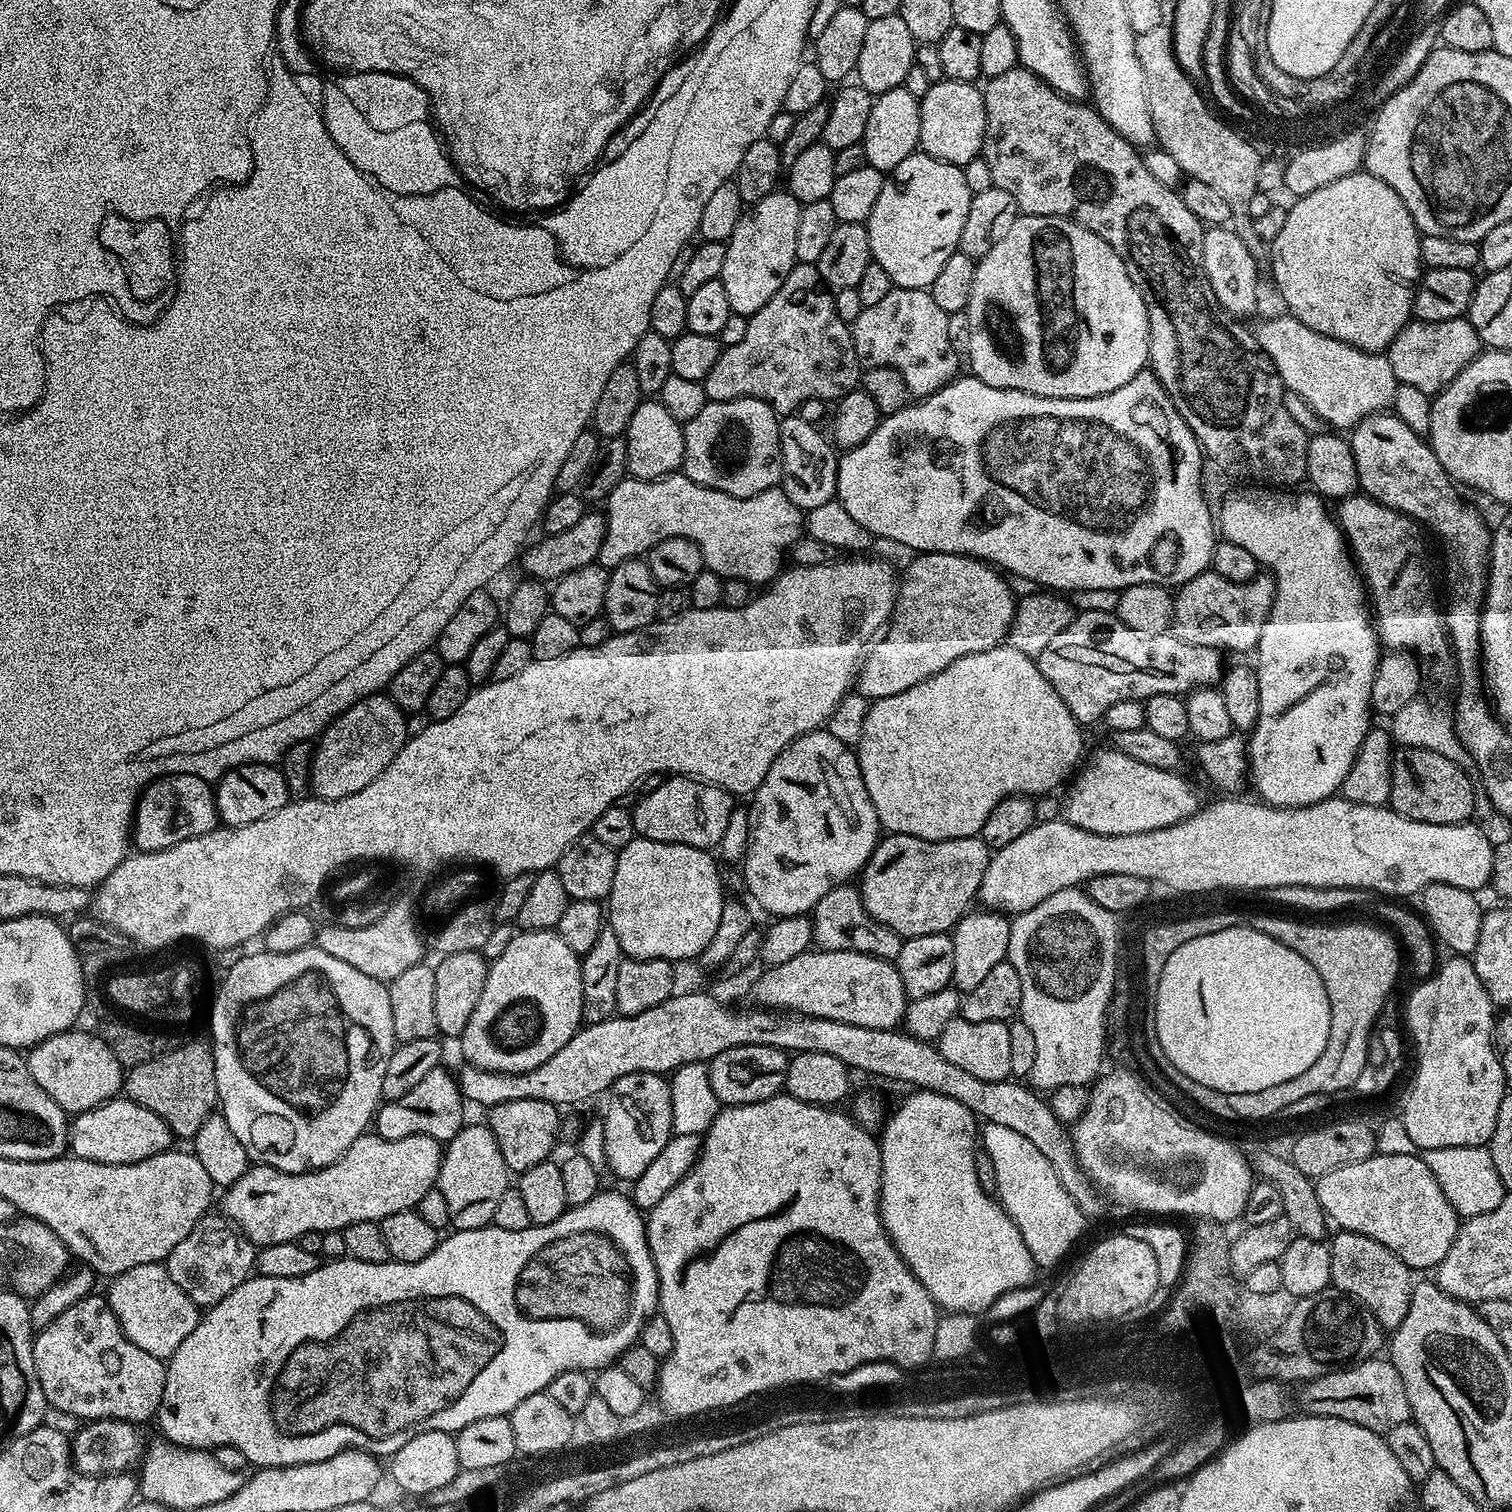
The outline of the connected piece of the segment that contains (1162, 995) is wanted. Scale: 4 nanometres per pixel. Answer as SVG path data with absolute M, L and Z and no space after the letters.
M1237 926L1202 934L1178 946L1178 950L1174 950L1170 958L1166 958L1159 972L1160 981L1156 988L1154 984L1154 1038L1162 1046L1162 1050L1166 1050L1166 1058L1179 1072L1186 1074L1186 1078L1194 1078L1194 1082L1202 1086L1210 1086L1210 1090L1227 1096L1250 1094L1254 1090L1266 1090L1282 1082L1290 1082L1290 1078L1298 1078L1298 1074L1310 1070L1310 1066L1318 1062L1318 1054L1326 1050L1326 1038L1330 1034L1330 1002L1326 998L1326 986L1322 986L1322 978L1318 978L1314 966L1310 966L1310 962L1306 962L1302 954L1294 954L1294 950L1282 946L1282 942L1250 926Z

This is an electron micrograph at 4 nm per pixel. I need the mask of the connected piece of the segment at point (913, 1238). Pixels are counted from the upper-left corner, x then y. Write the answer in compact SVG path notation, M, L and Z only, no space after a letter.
M923 1090L909 1093L893 1112L891 1109L882 1125L884 1136L879 1137L882 1158L880 1217L884 1229L914 1278L926 1286L930 1298L945 1313L984 1314L1000 1295L1031 1285L1038 1266L1003 1204L982 1190L978 1182L974 1170L978 1144L972 1141L972 1135L978 1132L978 1118L962 1106L962 1102L954 1102L954 1098L946 1098L946 1094Z

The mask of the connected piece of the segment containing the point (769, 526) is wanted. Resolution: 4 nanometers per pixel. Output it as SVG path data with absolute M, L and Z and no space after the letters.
M673 474L670 476L663 476L660 480L625 478L618 486L614 486L614 490L608 496L604 521L606 522L606 538L602 538L602 550L600 551L600 559L598 561L599 565L603 568L609 570L614 569L622 562L643 557L654 546L658 546L658 542L662 542L666 538L681 536L690 542L694 542L698 546L698 550L702 554L704 566L707 571L716 572L722 578L730 580L745 580L745 582L750 585L759 586L759 584L766 583L767 580L768 583L775 581L776 577L780 575L782 569L785 567L784 558L786 562L786 557L789 555L790 549L795 546L796 541L802 536L802 529L806 524L806 516L802 509L798 506L794 506L794 502L790 502L790 498L786 498L784 489L780 486L771 488L770 490L762 490L762 494L754 494L750 498L738 498L737 496L726 494L722 490L714 490L713 488L702 486L686 475Z

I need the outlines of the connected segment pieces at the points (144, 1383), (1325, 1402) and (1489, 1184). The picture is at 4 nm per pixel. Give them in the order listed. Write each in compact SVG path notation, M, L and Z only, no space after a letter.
M93 1294L74 1302L70 1310L58 1314L50 1326L39 1329L32 1341L34 1370L42 1386L42 1394L49 1405L68 1416L77 1416L80 1422L89 1420L126 1420L139 1425L140 1420L151 1421L162 1402L162 1390L166 1390L165 1361L146 1354L124 1336L122 1326L103 1295Z
M1373 1358L1363 1360L1360 1364L1354 1364L1350 1368L1341 1368L1339 1372L1331 1372L1325 1376L1319 1376L1316 1380L1307 1381L1308 1388L1302 1392L1302 1400L1308 1403L1307 1411L1314 1416L1333 1416L1342 1418L1346 1422L1352 1422L1362 1426L1366 1432L1378 1432L1386 1434L1394 1430L1394 1426L1412 1419L1410 1410L1410 1398L1406 1398L1406 1386L1398 1374L1398 1370L1392 1365L1391 1359Z
M1491 1147L1426 1148L1419 1153L1419 1158L1426 1162L1426 1166L1430 1166L1430 1174L1438 1178L1438 1186L1442 1186L1442 1194L1446 1194L1457 1216L1467 1218L1478 1214L1490 1214L1490 1210L1498 1210L1498 1202L1502 1202L1506 1189L1502 1178L1498 1178L1498 1170L1494 1170Z

